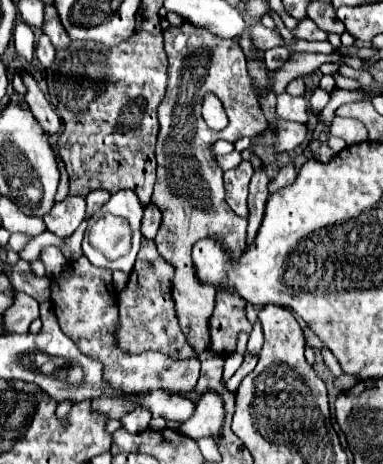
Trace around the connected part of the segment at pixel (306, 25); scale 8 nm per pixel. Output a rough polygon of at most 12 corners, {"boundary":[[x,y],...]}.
{"boundary":[[305,18],[293,32],[298,39],[327,40],[328,34]]}

